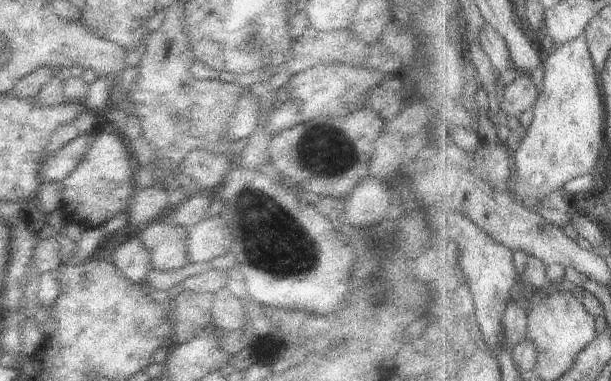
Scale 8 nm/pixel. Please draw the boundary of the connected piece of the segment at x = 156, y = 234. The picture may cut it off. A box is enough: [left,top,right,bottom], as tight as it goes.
[139,218,187,272]

